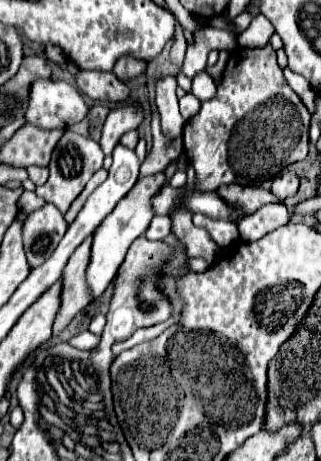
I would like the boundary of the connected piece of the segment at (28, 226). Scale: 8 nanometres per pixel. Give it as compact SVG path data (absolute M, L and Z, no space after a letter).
M44 204L22 220L24 250L32 268L40 266L52 254L54 246L58 246L62 234L66 232L66 226L64 216L54 204Z

